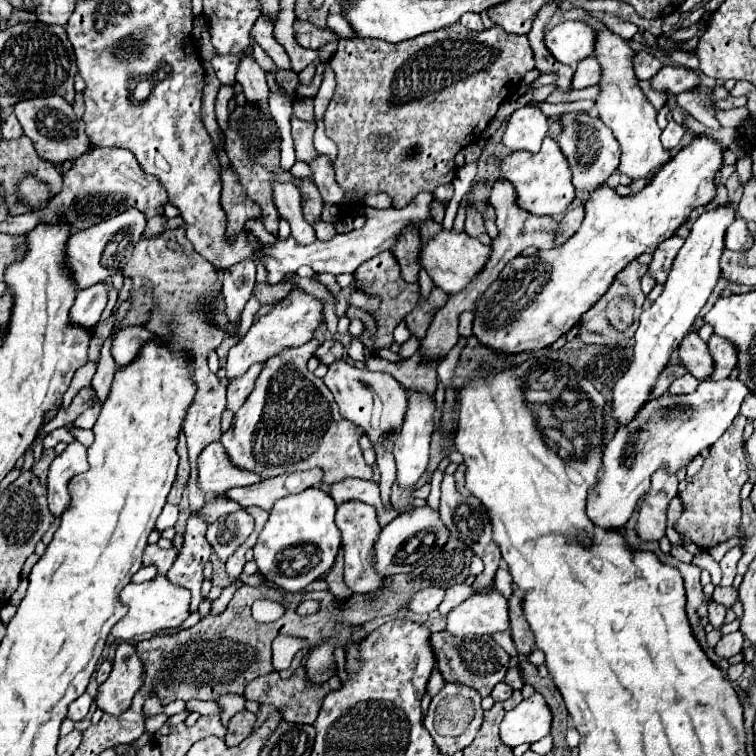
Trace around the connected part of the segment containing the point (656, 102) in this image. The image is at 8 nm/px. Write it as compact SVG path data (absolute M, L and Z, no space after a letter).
M640 80L639 86L646 94L646 98L652 102L652 106L660 112L662 110L662 106L666 104L666 100L668 100L668 94L662 94L662 92L656 92L652 86L650 86L649 80Z

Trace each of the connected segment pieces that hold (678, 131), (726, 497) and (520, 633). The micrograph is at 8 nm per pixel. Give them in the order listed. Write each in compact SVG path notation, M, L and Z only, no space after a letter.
M670 120L668 126L664 128L660 137L662 144L664 144L664 150L670 152L672 148L676 148L682 136L684 136L684 128L682 128L682 124L676 124L674 120Z
M738 414L732 426L716 440L716 444L712 444L710 456L704 458L704 464L692 478L692 482L688 482L682 492L678 492L678 498L682 500L682 516L678 518L674 528L678 534L682 534L688 542L696 544L698 548L708 550L730 538L744 538L740 522L740 488L748 480L748 464L744 458L742 438L744 426L746 418Z
M514 594L510 600L510 624L512 624L512 640L518 648L520 654L528 656L532 652L532 646L534 646L534 632L530 630L528 622L524 620L524 614L522 614L522 600L518 594Z

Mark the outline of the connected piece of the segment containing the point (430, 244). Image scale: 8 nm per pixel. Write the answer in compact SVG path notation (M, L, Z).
M454 228L440 230L436 236L432 236L420 248L420 256L418 256L422 270L426 270L432 282L448 294L456 294L462 288L466 288L474 278L474 274L478 274L484 268L488 258L490 258L490 246L484 246L478 238L472 238L466 232L458 232Z

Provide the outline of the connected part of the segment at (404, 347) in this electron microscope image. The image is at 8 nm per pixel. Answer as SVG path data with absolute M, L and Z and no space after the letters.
M411 334L410 338L404 344L401 345L399 354L401 356L404 356L404 358L409 358L416 353L418 348L419 341L413 334Z

